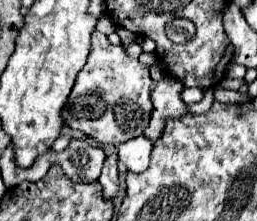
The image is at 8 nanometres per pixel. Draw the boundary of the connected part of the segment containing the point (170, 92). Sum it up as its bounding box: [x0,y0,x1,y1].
[145,75,187,141]

